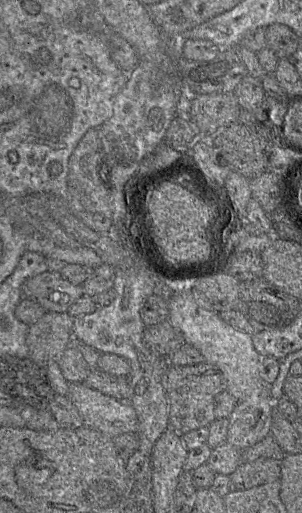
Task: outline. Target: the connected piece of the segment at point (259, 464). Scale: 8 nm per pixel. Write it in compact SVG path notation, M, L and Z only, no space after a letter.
M260 458L253 462L242 462L230 475L231 490L248 490L278 480L281 461Z

